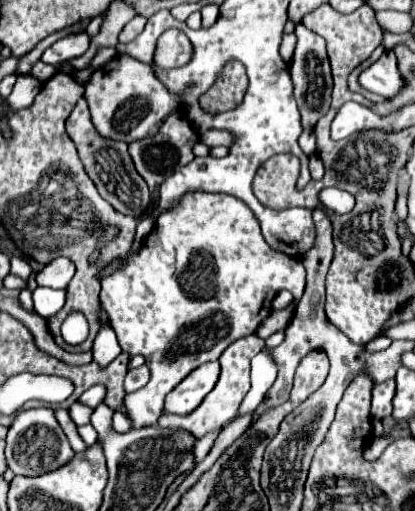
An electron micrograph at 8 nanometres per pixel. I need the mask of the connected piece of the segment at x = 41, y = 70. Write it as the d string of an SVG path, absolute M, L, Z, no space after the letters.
M39 60L32 68L31 75L46 82L57 72L57 67L45 64Z

